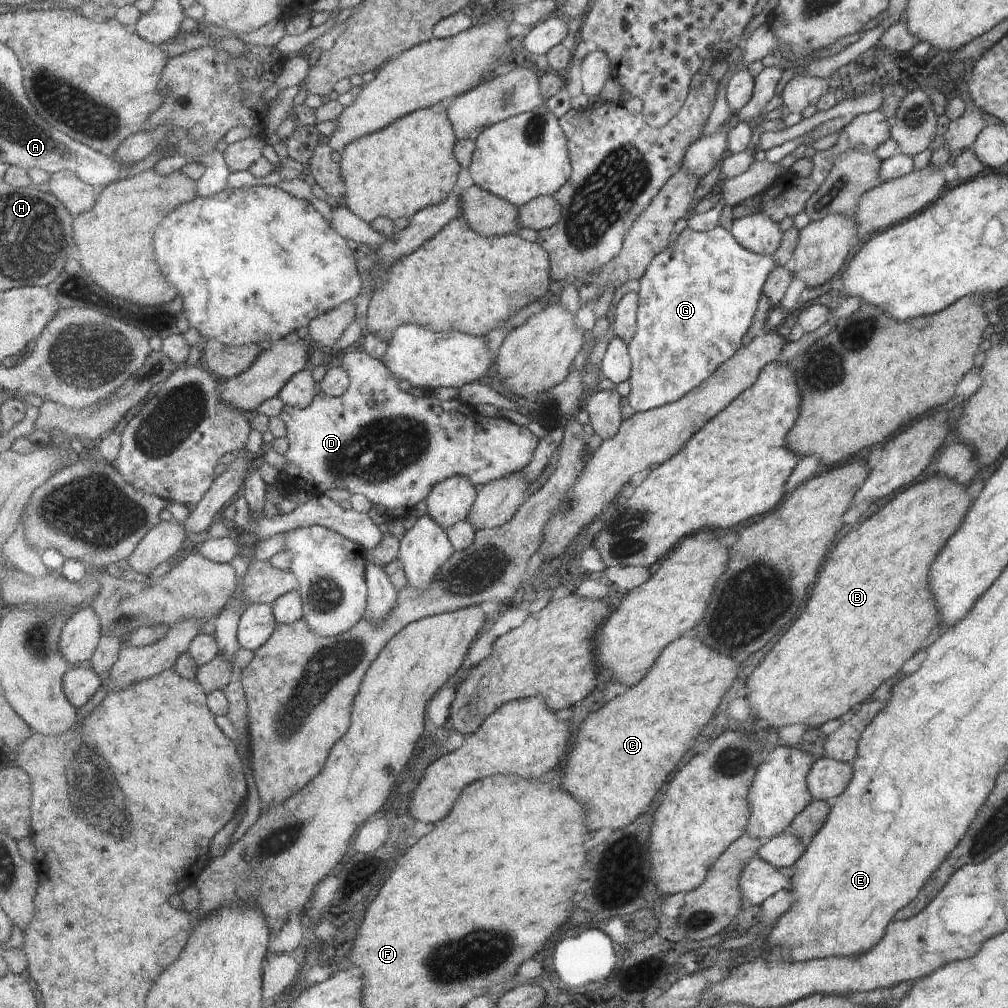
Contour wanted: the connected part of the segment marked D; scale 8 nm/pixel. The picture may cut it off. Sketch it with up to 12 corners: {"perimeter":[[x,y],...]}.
{"perimeter":[[348,351],[343,396],[285,405],[287,484],[390,519],[434,486],[531,464],[540,439],[401,390]]}

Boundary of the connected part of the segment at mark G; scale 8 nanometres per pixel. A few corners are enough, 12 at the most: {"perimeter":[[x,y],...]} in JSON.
{"perimeter":[[678,229],[640,280],[635,413],[741,350],[771,255]]}

